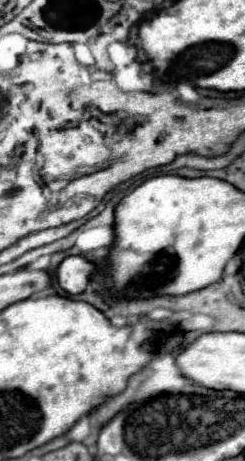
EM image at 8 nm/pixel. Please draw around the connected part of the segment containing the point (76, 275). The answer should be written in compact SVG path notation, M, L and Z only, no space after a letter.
M66 256L56 268L56 280L68 294L80 294L88 286L94 272L94 264L82 256Z

